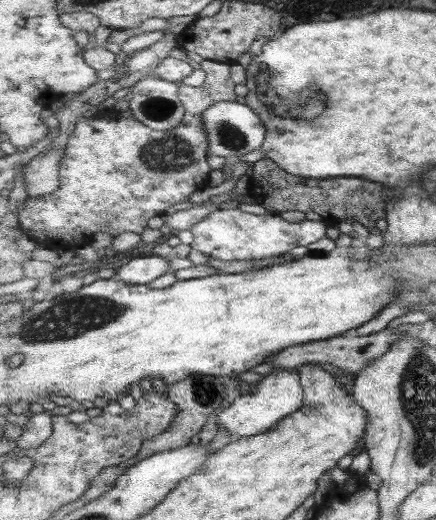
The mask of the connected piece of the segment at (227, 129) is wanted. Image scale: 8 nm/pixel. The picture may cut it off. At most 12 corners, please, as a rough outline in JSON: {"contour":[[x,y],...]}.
{"contour":[[216,103],[203,114],[212,156],[263,148],[267,125],[250,104]]}

